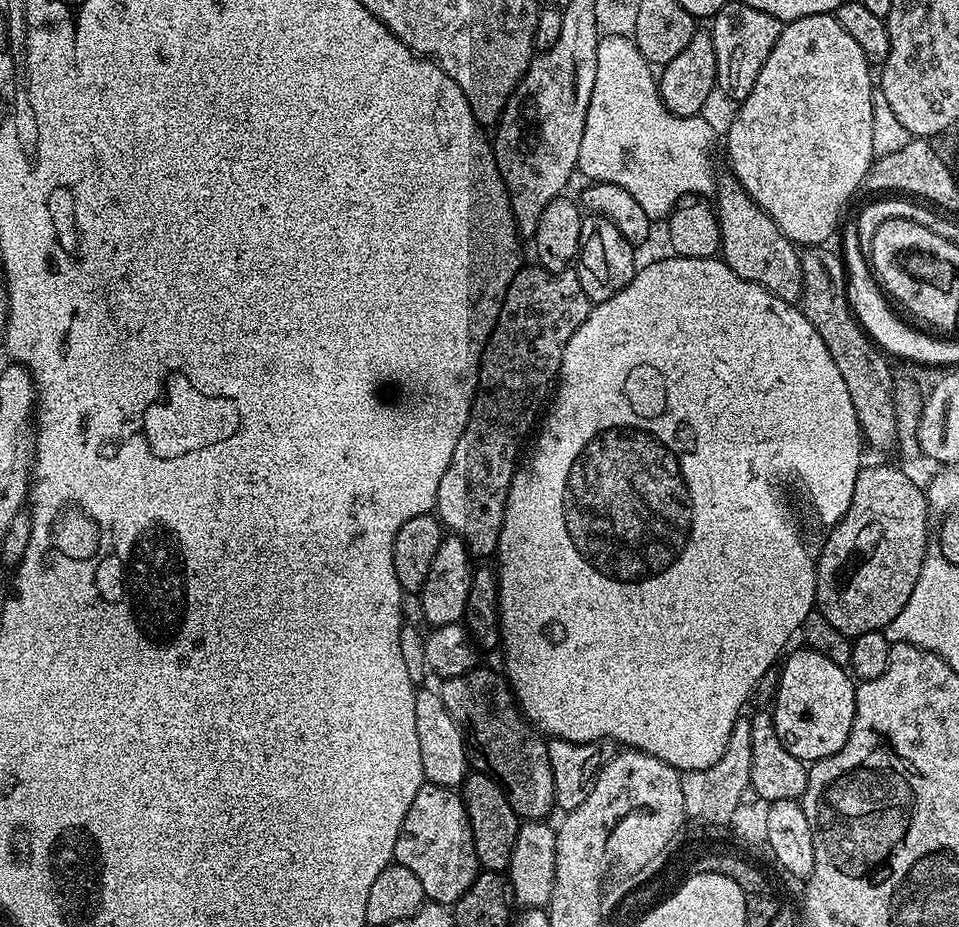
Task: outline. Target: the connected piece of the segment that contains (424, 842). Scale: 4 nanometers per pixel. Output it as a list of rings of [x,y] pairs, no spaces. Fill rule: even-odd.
[[[423,784],[418,794],[414,794],[410,810],[406,810],[392,854],[395,863],[406,866],[422,882],[422,890],[431,903],[455,905],[481,871],[461,793],[437,784]]]

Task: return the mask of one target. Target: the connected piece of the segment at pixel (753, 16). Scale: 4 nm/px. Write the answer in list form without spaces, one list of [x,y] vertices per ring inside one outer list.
[[[730,2],[722,6],[716,16],[711,17],[710,24],[714,58],[718,58],[716,87],[721,93],[724,91],[733,102],[742,101],[750,94],[750,90],[754,90],[754,82],[758,82],[758,74],[762,66],[766,66],[766,58],[770,58],[770,50],[774,50],[782,21],[762,10],[754,10],[754,6]]]

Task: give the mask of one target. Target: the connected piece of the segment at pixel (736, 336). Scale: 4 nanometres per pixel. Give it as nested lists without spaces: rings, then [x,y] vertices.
[[[668,254],[668,257],[666,257],[666,258],[665,258],[665,260],[656,260],[656,261],[654,261],[654,262],[653,262],[653,264],[648,264],[648,265],[646,265],[646,266],[645,266],[645,268],[644,268],[644,265],[643,265],[643,266],[640,266],[640,267],[637,267],[637,270],[636,270],[636,273],[635,273],[635,274],[634,274],[634,278],[633,278],[633,279],[632,279],[632,281],[631,281],[631,282],[630,282],[630,283],[628,283],[628,285],[627,285],[627,286],[626,286],[626,287],[624,287],[624,288],[623,288],[623,289],[622,289],[622,290],[618,290],[618,294],[614,294],[614,298],[606,298],[606,299],[605,299],[605,300],[604,300],[604,301],[602,301],[602,303],[601,303],[601,304],[598,304],[598,305],[595,305],[595,307],[593,307],[593,309],[592,309],[592,311],[591,311],[591,312],[589,312],[589,314],[588,314],[588,317],[587,317],[587,318],[586,318],[586,322],[582,322],[582,326],[578,326],[578,330],[574,330],[574,334],[573,334],[573,335],[572,335],[572,337],[571,337],[571,338],[570,338],[570,342],[566,342],[566,350],[565,350],[565,351],[564,351],[564,353],[563,353],[563,354],[562,354],[562,362],[561,362],[561,363],[560,363],[560,375],[559,375],[559,377],[558,377],[558,379],[557,379],[557,381],[556,381],[556,383],[555,383],[555,385],[554,385],[554,395],[553,395],[553,396],[552,396],[552,397],[551,397],[551,400],[550,400],[550,407],[549,407],[549,408],[548,408],[548,409],[547,409],[547,412],[546,412],[546,415],[545,415],[545,416],[544,416],[544,417],[543,417],[543,420],[544,420],[544,419],[545,419],[545,420],[544,420],[544,425],[542,425],[542,424],[543,424],[543,420],[542,420],[542,423],[541,423],[541,424],[540,424],[540,425],[539,425],[539,428],[540,428],[540,427],[541,427],[541,428],[540,428],[540,433],[538,433],[538,432],[539,432],[539,428],[538,428],[538,431],[537,431],[537,432],[536,432],[536,433],[535,433],[535,436],[536,436],[536,435],[537,435],[537,436],[536,436],[536,445],[534,445],[534,446],[533,446],[533,448],[532,448],[532,453],[530,453],[530,454],[529,454],[529,456],[528,456],[528,461],[526,461],[526,462],[525,462],[525,464],[524,464],[524,461],[523,461],[523,463],[521,463],[521,464],[520,464],[520,465],[519,465],[519,467],[517,467],[517,469],[516,469],[516,473],[515,473],[515,474],[513,474],[513,475],[512,475],[512,485],[510,485],[510,487],[509,487],[509,488],[508,488],[508,501],[507,501],[507,502],[506,502],[506,514],[505,514],[505,515],[504,515],[504,521],[503,521],[503,522],[502,522],[502,530],[501,530],[501,531],[500,531],[500,542],[499,542],[499,545],[498,545],[498,557],[499,557],[499,556],[500,556],[500,568],[499,568],[499,567],[498,567],[498,583],[499,583],[499,585],[500,585],[500,639],[501,639],[501,641],[502,641],[502,649],[503,649],[503,648],[504,648],[504,668],[505,668],[505,669],[504,669],[504,668],[503,668],[503,671],[504,671],[504,672],[505,672],[505,673],[506,673],[506,679],[507,679],[507,682],[508,682],[508,687],[509,687],[509,688],[511,688],[511,689],[512,689],[512,695],[513,695],[513,696],[515,696],[515,698],[516,698],[516,703],[517,703],[517,705],[518,705],[518,707],[519,707],[519,709],[520,709],[520,711],[521,711],[521,712],[523,712],[523,714],[524,714],[524,719],[525,719],[525,720],[527,720],[527,721],[528,721],[528,723],[529,723],[529,724],[531,724],[531,725],[532,725],[532,727],[533,727],[533,728],[535,728],[535,729],[536,729],[536,731],[537,731],[537,732],[539,732],[539,733],[541,733],[541,734],[543,734],[543,735],[544,735],[544,736],[545,736],[545,737],[548,737],[548,738],[555,738],[555,739],[558,739],[558,740],[569,740],[569,741],[570,741],[570,742],[590,742],[590,741],[591,741],[591,740],[615,740],[615,741],[616,741],[616,743],[617,743],[617,745],[620,745],[620,746],[627,746],[627,747],[628,747],[628,748],[629,748],[629,749],[632,749],[632,750],[635,750],[635,751],[637,751],[637,752],[645,752],[645,753],[646,753],[646,754],[650,754],[650,755],[651,755],[651,756],[653,756],[653,757],[654,757],[654,758],[658,758],[658,759],[659,759],[659,760],[661,760],[661,761],[662,761],[662,762],[666,762],[666,763],[667,763],[667,764],[669,764],[669,765],[670,765],[670,767],[676,767],[676,768],[677,768],[677,769],[678,769],[678,771],[680,771],[680,772],[689,772],[689,771],[690,771],[690,770],[706,770],[706,766],[714,766],[714,762],[718,762],[718,758],[722,758],[722,754],[723,754],[723,753],[724,753],[724,751],[725,751],[725,750],[726,750],[726,742],[730,742],[730,734],[731,734],[731,733],[732,733],[732,731],[733,731],[733,730],[734,730],[734,722],[735,722],[735,721],[736,721],[736,720],[739,720],[739,719],[741,719],[741,716],[742,716],[742,713],[743,713],[743,712],[740,712],[740,711],[742,711],[742,710],[743,710],[743,708],[744,708],[744,703],[745,703],[745,704],[746,704],[746,705],[747,705],[747,704],[748,704],[748,703],[749,703],[749,701],[751,701],[751,699],[752,699],[752,692],[753,692],[753,691],[754,691],[754,690],[755,690],[755,688],[756,688],[756,684],[757,684],[757,683],[758,683],[758,682],[759,682],[759,680],[761,680],[761,678],[762,678],[762,677],[764,677],[764,676],[765,676],[765,675],[766,675],[766,673],[767,673],[767,672],[771,672],[771,671],[773,671],[773,668],[774,668],[774,665],[772,665],[772,663],[774,663],[774,662],[775,662],[775,660],[776,660],[776,659],[778,659],[778,660],[777,660],[777,661],[779,661],[779,660],[780,660],[780,659],[781,659],[781,656],[782,656],[782,653],[783,653],[783,652],[784,652],[784,651],[785,651],[785,649],[787,649],[787,648],[788,648],[788,647],[789,647],[789,645],[788,645],[788,646],[787,646],[787,644],[788,644],[788,639],[790,639],[790,638],[791,638],[791,636],[792,636],[792,635],[794,635],[794,634],[795,634],[795,632],[796,632],[796,635],[797,635],[797,633],[799,633],[799,632],[800,632],[800,631],[801,631],[801,629],[803,629],[803,626],[804,626],[804,620],[805,620],[805,618],[807,618],[807,616],[808,616],[808,615],[809,615],[809,614],[811,614],[811,612],[812,612],[812,611],[814,611],[814,605],[815,605],[815,602],[816,602],[816,562],[817,562],[817,557],[816,557],[816,556],[815,556],[815,555],[814,555],[814,552],[811,552],[811,550],[810,550],[810,549],[808,549],[808,548],[807,548],[807,546],[806,546],[806,545],[804,545],[804,536],[803,536],[803,534],[802,534],[802,533],[800,533],[800,528],[799,528],[799,526],[798,526],[798,525],[796,525],[796,516],[795,516],[795,514],[794,514],[794,513],[792,513],[792,508],[791,508],[791,506],[790,506],[790,505],[788,505],[788,496],[787,496],[787,494],[786,494],[786,493],[784,493],[784,491],[786,491],[786,490],[787,490],[787,488],[788,488],[788,484],[793,484],[793,486],[794,486],[794,487],[796,487],[796,488],[797,488],[797,490],[798,490],[798,491],[800,491],[800,492],[801,492],[801,494],[802,494],[802,495],[804,495],[804,496],[805,496],[805,498],[806,498],[806,499],[808,499],[808,500],[809,500],[809,502],[810,502],[810,503],[812,503],[812,504],[813,504],[813,506],[814,506],[814,507],[816,507],[816,508],[817,508],[817,510],[818,510],[818,511],[820,511],[820,520],[821,520],[821,522],[822,522],[822,523],[824,523],[824,524],[828,524],[828,525],[827,525],[827,526],[835,526],[835,524],[836,524],[836,523],[838,523],[838,521],[839,521],[839,520],[840,520],[840,519],[841,519],[841,518],[842,518],[842,517],[844,517],[844,515],[845,515],[845,514],[846,514],[846,510],[847,510],[847,509],[848,509],[848,507],[849,507],[849,506],[850,506],[850,498],[854,498],[854,482],[855,482],[855,481],[856,481],[856,479],[857,479],[857,478],[858,478],[858,474],[859,474],[859,473],[860,473],[860,469],[861,469],[861,467],[862,467],[862,461],[860,461],[860,444],[861,444],[861,448],[862,448],[862,433],[861,433],[861,431],[860,431],[860,423],[859,423],[859,422],[858,422],[858,414],[857,414],[857,413],[856,413],[856,411],[855,411],[855,410],[854,410],[854,406],[853,406],[853,405],[852,405],[852,403],[851,403],[851,402],[850,402],[850,390],[846,390],[846,382],[845,382],[845,381],[844,381],[844,379],[842,379],[842,373],[841,373],[841,372],[840,372],[840,371],[839,371],[839,370],[838,370],[838,366],[834,366],[834,358],[830,358],[830,350],[826,350],[826,342],[822,342],[822,337],[821,337],[821,336],[820,336],[820,335],[818,335],[818,330],[814,330],[814,326],[810,326],[810,322],[809,322],[809,321],[808,321],[808,320],[807,320],[807,318],[805,318],[805,317],[804,317],[804,314],[803,314],[803,311],[801,311],[801,309],[800,309],[800,308],[799,308],[799,307],[797,307],[797,305],[796,305],[796,304],[787,304],[787,302],[785,302],[785,301],[784,301],[784,300],[783,300],[783,299],[782,299],[782,298],[778,298],[778,297],[777,297],[777,296],[775,296],[775,295],[774,295],[774,294],[770,294],[770,293],[769,293],[769,292],[768,292],[768,291],[767,291],[767,290],[765,290],[765,289],[764,289],[764,288],[763,288],[763,287],[762,287],[762,286],[758,286],[758,285],[757,285],[757,284],[755,284],[755,283],[754,283],[754,282],[746,282],[746,281],[745,281],[745,280],[743,280],[743,279],[742,279],[742,278],[738,278],[738,274],[734,274],[734,270],[730,270],[730,266],[729,266],[729,265],[728,265],[728,264],[726,264],[726,263],[724,263],[724,261],[723,261],[723,259],[720,259],[720,258],[690,258],[690,257],[689,257],[689,256],[677,256],[677,255],[675,255],[675,254]]]

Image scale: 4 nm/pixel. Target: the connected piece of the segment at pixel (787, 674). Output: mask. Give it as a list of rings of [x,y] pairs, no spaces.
[[[800,646],[797,652],[789,651],[783,661],[784,669],[779,669],[776,685],[776,699],[771,705],[772,721],[778,730],[778,738],[784,748],[794,754],[794,758],[805,762],[815,762],[833,756],[846,746],[846,738],[850,738],[850,730],[856,713],[856,684],[853,677],[845,669],[838,667],[830,658],[818,654],[814,649]]]

